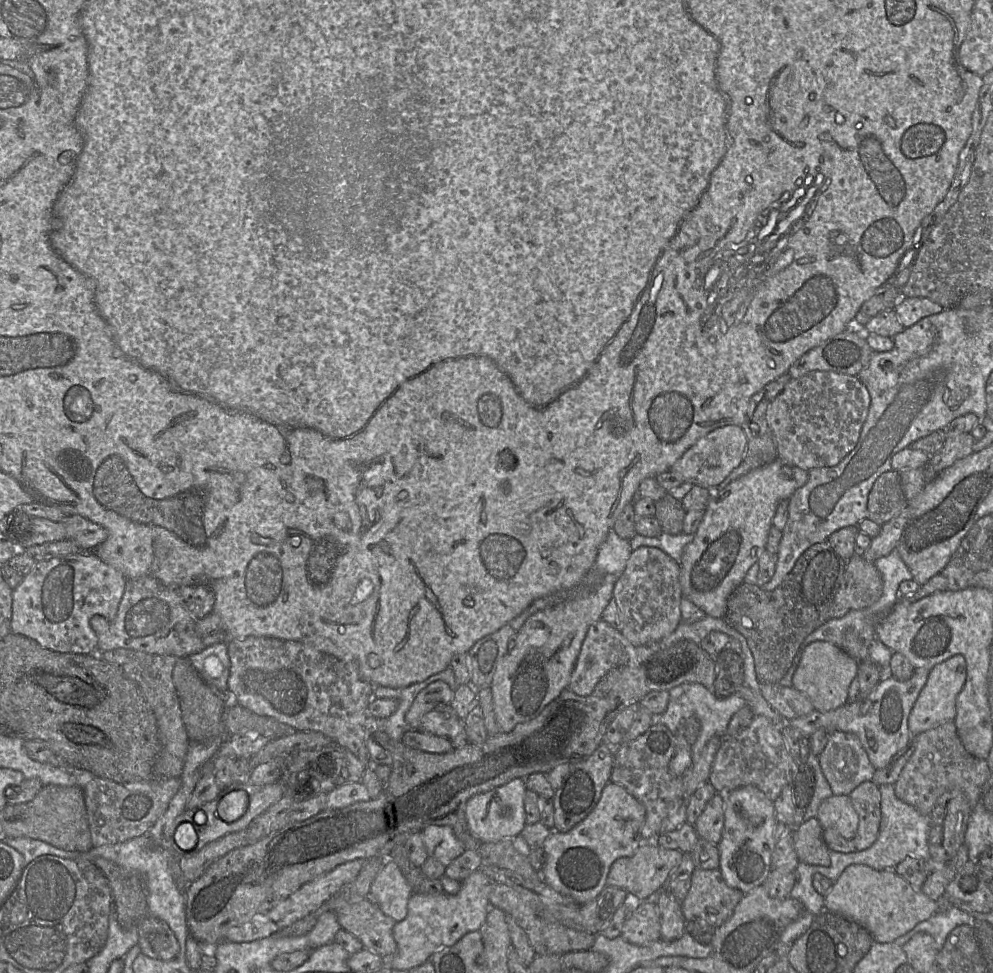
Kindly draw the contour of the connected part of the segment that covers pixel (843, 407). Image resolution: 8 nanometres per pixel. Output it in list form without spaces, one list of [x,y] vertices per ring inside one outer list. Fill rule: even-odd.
[[[813,371],[791,378],[766,410],[777,458],[806,471],[836,466],[856,446],[870,403],[868,389],[857,376]]]

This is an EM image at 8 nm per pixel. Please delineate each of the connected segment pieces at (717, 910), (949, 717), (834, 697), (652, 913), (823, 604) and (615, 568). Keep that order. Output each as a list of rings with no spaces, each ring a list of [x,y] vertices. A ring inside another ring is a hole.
[[[695,869],[691,886],[680,902],[686,921],[703,920],[718,927],[733,914],[744,893],[729,887],[719,869]]]
[[[955,655],[929,670],[927,682],[920,692],[908,717],[908,729],[912,736],[954,721],[956,716],[956,699],[963,689],[967,676],[967,663],[962,655]]]
[[[817,640],[803,650],[800,663],[792,678],[792,685],[809,698],[814,710],[828,712],[848,702],[848,690],[858,675],[858,668],[859,662],[840,647],[827,641]]]
[[[653,899],[637,903],[633,914],[623,926],[621,936],[627,942],[639,946],[661,939],[660,916]]]
[[[828,541],[818,542],[805,550],[792,570],[774,590],[765,590],[757,584],[742,582],[730,594],[724,620],[747,640],[754,658],[759,684],[775,684],[786,675],[804,639],[831,619],[831,606],[842,582],[848,560],[840,557]]]
[[[611,529],[598,550],[595,569],[599,573],[619,577],[624,571],[632,551],[630,542],[618,536],[614,529]]]

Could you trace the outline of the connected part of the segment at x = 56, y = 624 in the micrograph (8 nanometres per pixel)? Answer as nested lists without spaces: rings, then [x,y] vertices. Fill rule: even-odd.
[[[80,551],[37,561],[12,592],[11,632],[35,640],[60,653],[96,654],[97,635],[90,625],[94,615],[112,621],[126,587],[126,577],[93,552]]]

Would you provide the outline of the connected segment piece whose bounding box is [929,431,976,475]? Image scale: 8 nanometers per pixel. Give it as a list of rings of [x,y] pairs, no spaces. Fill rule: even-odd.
[[[952,431],[947,432],[943,447],[930,457],[929,467],[938,475],[946,468],[953,465],[974,452],[975,439],[970,433]]]

